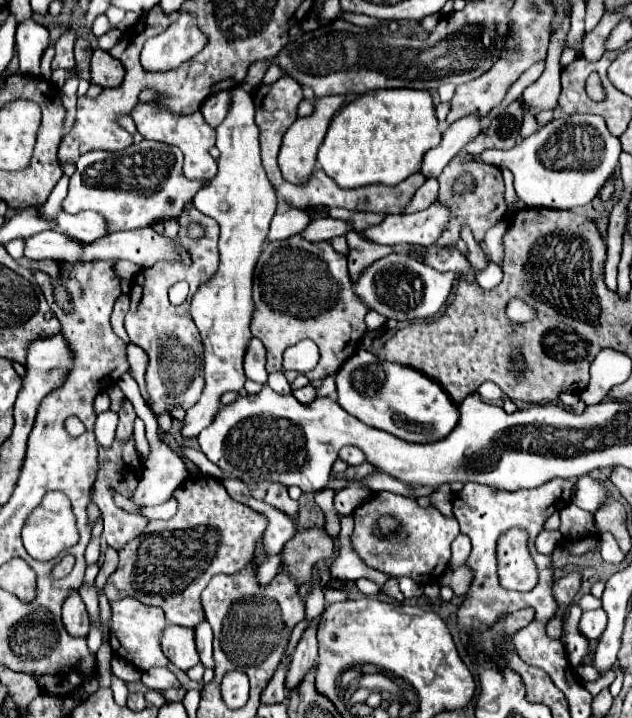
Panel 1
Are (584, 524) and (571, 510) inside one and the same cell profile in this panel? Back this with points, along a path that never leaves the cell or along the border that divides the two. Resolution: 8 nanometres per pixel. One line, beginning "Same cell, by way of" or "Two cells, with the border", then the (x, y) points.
Same cell, by way of (578, 517)

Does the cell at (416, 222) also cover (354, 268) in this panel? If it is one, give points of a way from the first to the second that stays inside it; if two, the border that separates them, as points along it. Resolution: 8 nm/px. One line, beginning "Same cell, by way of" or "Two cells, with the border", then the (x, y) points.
Two cells, with the border (361, 231), (362, 234), (369, 241), (374, 241), (376, 244), (392, 246), (398, 244), (411, 244), (417, 247)

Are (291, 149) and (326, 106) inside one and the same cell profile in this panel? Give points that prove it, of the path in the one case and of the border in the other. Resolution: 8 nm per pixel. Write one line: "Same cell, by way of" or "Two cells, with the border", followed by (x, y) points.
Same cell, by way of (307, 130)

